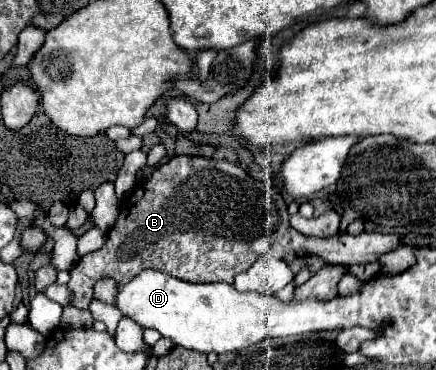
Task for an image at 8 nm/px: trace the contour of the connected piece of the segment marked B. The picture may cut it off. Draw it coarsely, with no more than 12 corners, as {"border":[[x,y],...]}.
{"border":[[177,156],[71,270],[145,268],[227,282],[261,254],[373,264],[399,234],[311,238],[275,186],[227,160]]}

